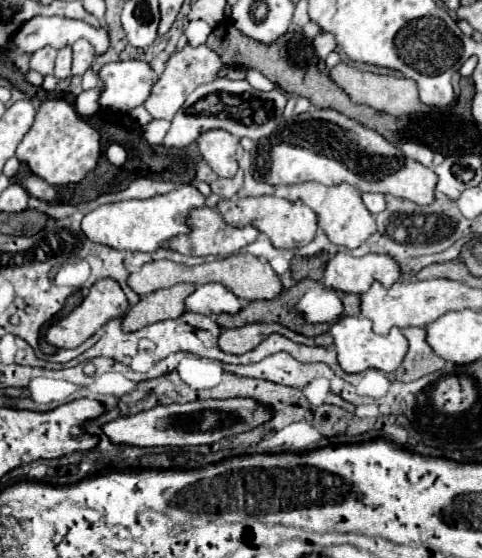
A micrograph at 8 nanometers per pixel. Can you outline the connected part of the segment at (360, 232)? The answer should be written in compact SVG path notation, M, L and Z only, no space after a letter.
M311 181L309 183L299 183L299 185L291 185L287 199L291 203L303 201L307 207L311 207L313 213L317 215L317 223L325 231L327 239L331 243L335 243L335 245L345 247L345 249L359 247L371 233L377 231L375 217L361 203L361 191L357 191L349 183L331 185L331 187L327 187L323 183L311 183Z

